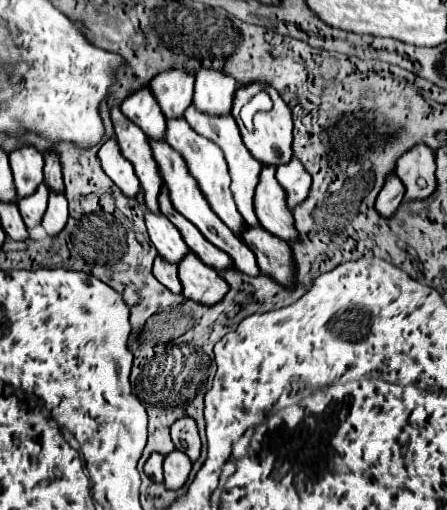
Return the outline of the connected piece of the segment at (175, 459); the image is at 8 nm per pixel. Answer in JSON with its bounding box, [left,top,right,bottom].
[164,451,192,491]

